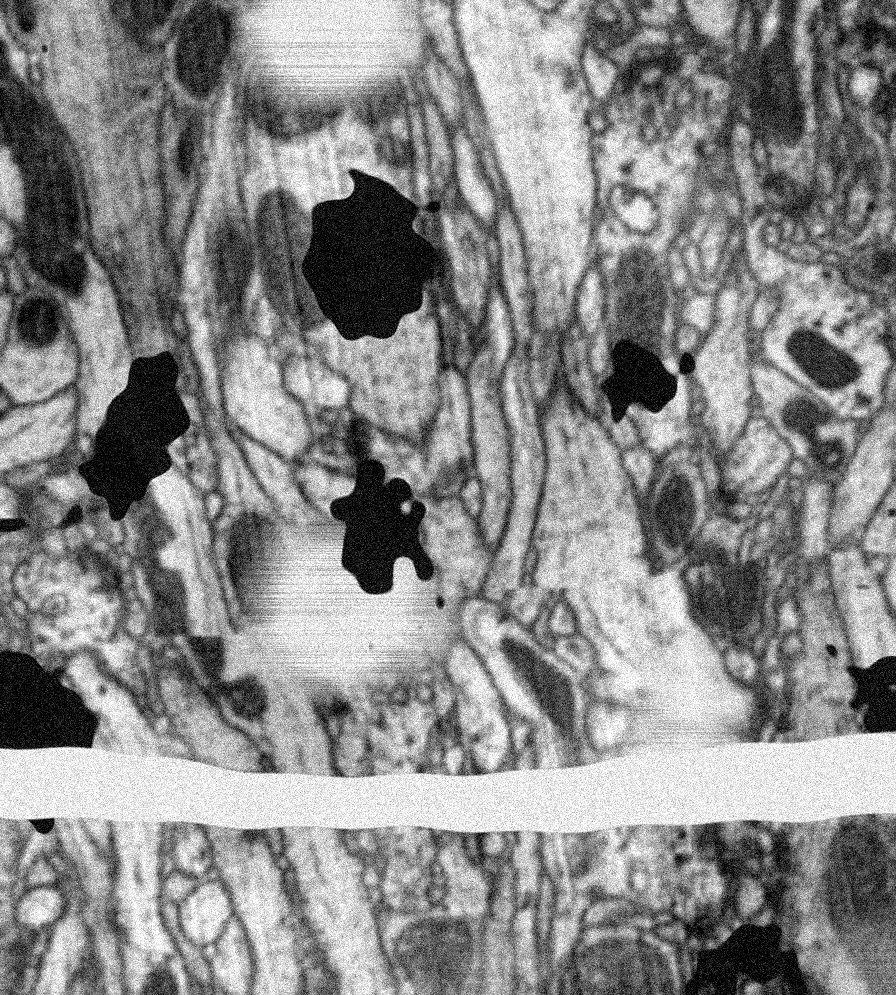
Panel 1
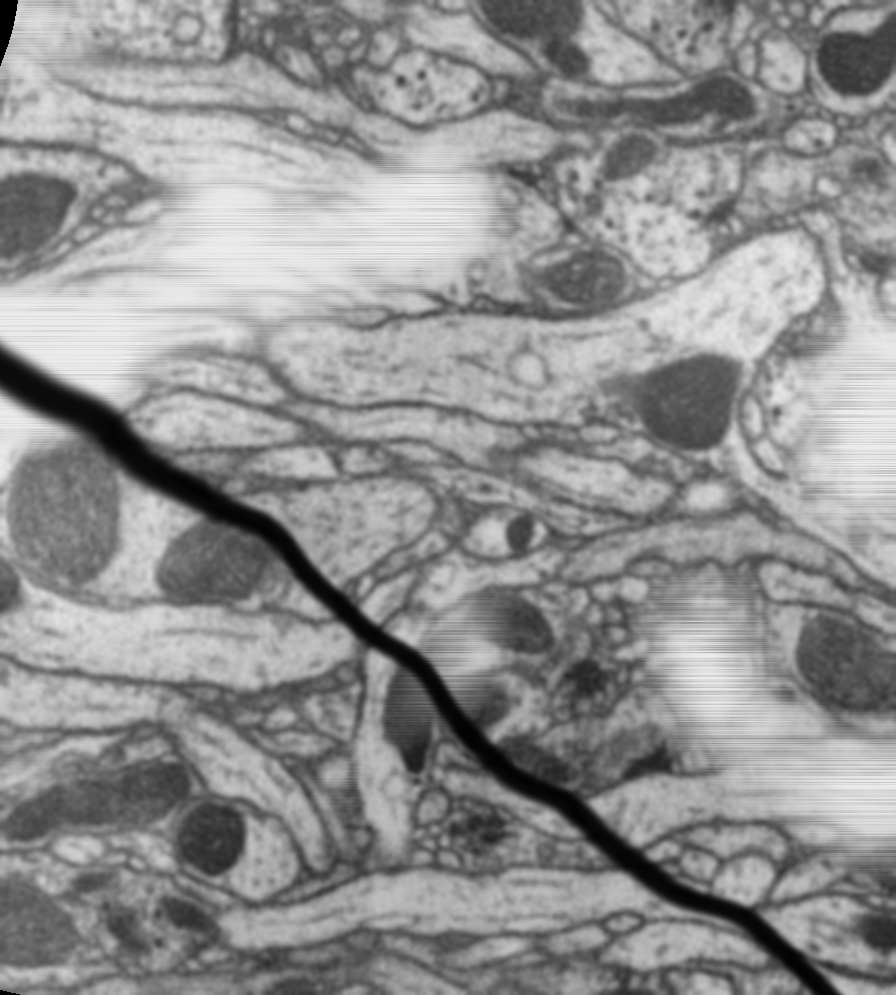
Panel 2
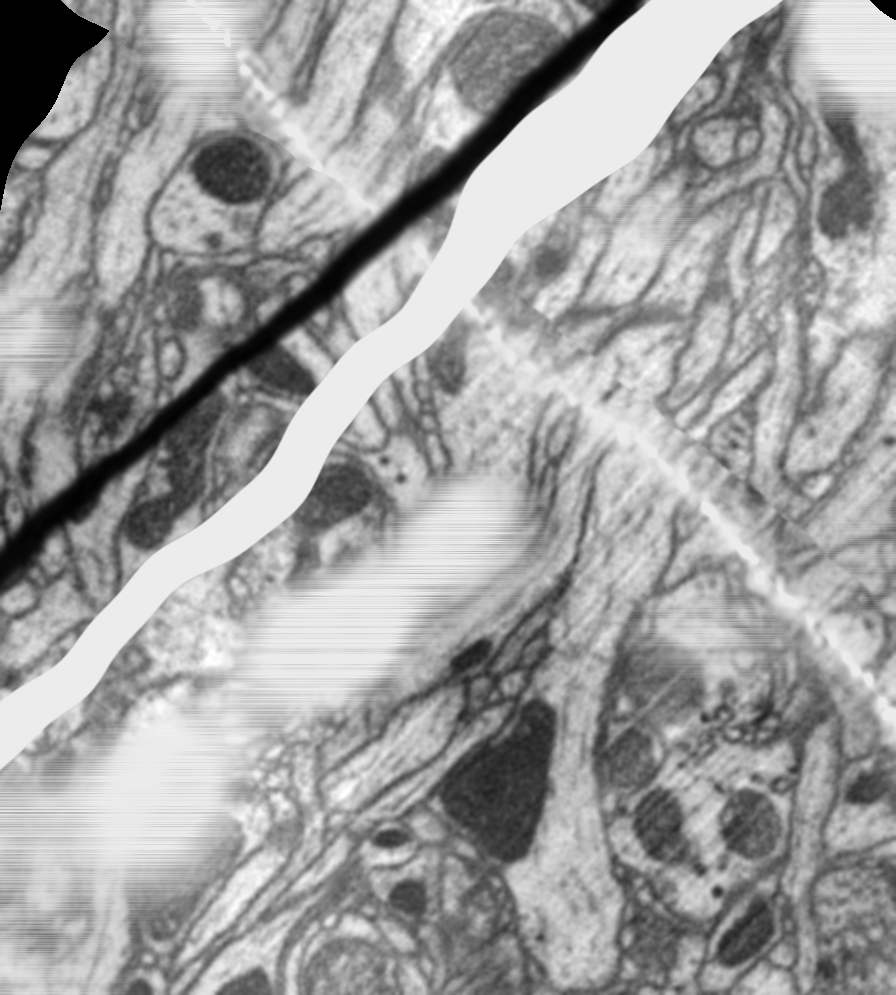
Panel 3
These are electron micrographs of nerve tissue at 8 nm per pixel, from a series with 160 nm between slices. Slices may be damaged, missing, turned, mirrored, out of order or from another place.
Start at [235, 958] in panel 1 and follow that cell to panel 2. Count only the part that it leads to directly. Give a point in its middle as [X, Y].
[726, 840]

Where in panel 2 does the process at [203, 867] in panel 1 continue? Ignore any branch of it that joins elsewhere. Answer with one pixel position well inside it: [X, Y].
[665, 849]

